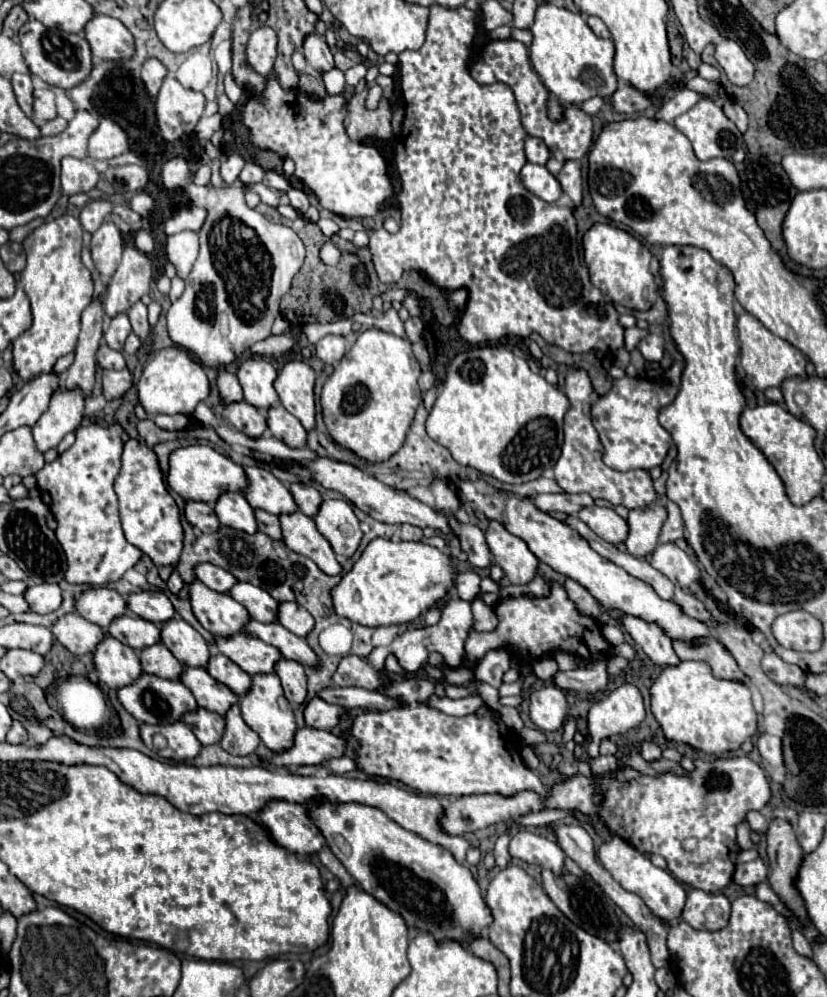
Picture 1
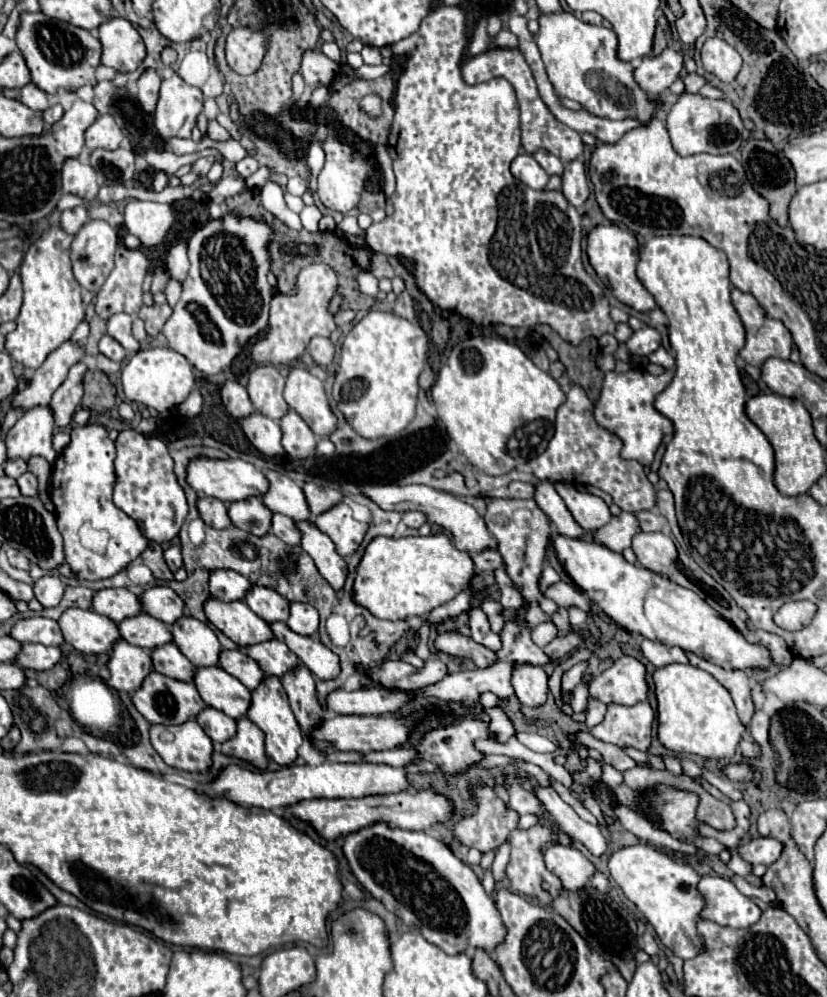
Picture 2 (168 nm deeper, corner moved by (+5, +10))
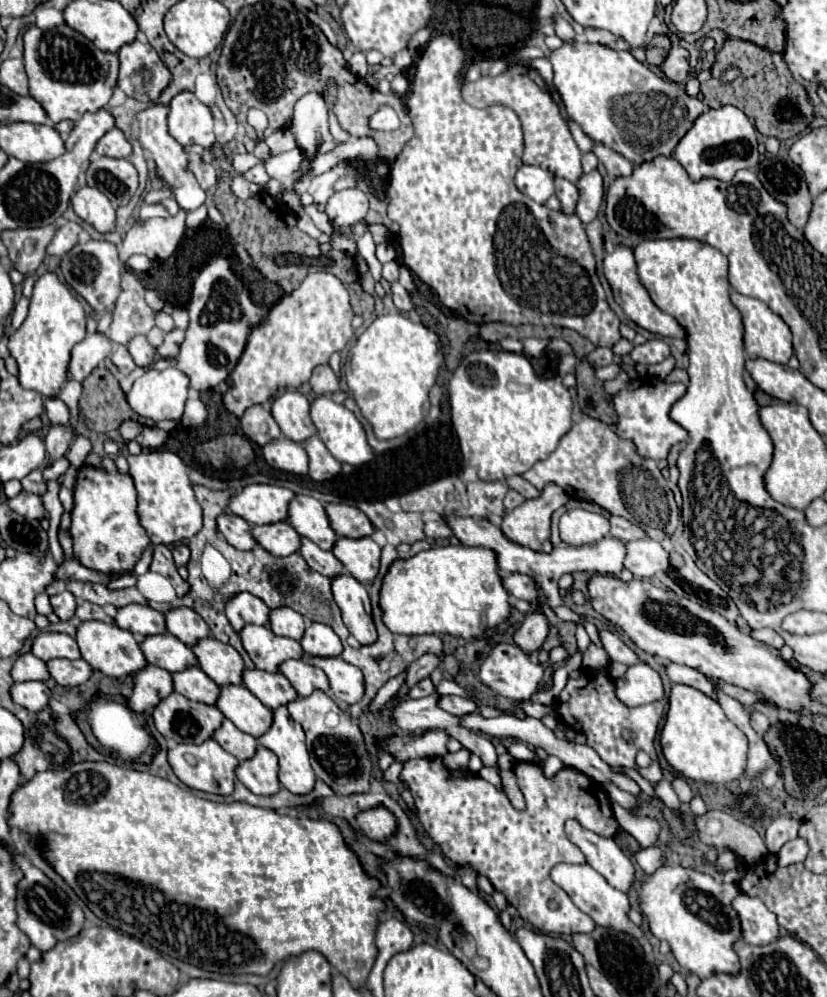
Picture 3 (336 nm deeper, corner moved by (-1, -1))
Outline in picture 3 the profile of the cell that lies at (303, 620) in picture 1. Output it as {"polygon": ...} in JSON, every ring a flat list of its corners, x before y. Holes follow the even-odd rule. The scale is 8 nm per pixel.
{"polygon":[[312,622,302,640,300,646,304,650,304,654,308,656,340,656,342,652,342,642,340,638,334,634,334,630,328,624,320,624,320,622]]}

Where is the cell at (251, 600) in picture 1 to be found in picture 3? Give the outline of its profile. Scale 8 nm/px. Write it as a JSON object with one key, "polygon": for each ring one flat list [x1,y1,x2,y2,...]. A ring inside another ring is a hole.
{"polygon":[[274,608,270,610,270,628,278,636,300,640,304,634,304,618,292,608]]}

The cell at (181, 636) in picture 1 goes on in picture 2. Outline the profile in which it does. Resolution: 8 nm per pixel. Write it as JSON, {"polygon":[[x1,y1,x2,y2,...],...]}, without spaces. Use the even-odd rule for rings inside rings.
{"polygon":[[182,617,170,629,174,635,174,645,178,645,178,649,182,649,182,653,190,657,198,669,218,665,222,645,206,623,194,621,194,617]]}

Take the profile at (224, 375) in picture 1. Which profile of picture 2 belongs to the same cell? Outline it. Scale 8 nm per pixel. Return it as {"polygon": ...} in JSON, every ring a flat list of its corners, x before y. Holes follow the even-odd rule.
{"polygon":[[228,381,222,387,222,401,224,401,228,413,238,421,242,421,244,417,254,413,254,405,248,397,248,391,236,381]]}

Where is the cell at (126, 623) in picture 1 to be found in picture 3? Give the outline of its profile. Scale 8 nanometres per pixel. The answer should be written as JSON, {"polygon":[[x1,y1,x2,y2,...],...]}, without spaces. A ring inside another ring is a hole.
{"polygon":[[168,632,146,636,140,642,140,650,144,652,148,664,160,666,168,672,178,672,188,666,196,666,194,652,184,642,180,642,176,636]]}

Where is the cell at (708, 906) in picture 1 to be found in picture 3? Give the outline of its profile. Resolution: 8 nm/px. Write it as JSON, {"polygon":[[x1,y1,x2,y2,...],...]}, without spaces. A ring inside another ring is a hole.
{"polygon":[[738,894,732,900,732,908,740,916,744,942,760,946,778,938,776,916,764,906,762,900,756,900,756,896]]}

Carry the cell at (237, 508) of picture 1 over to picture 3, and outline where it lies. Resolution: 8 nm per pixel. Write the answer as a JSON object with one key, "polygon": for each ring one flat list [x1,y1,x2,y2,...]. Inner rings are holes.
{"polygon":[[288,522,250,526,254,540,274,556,288,556,298,552,300,536]]}

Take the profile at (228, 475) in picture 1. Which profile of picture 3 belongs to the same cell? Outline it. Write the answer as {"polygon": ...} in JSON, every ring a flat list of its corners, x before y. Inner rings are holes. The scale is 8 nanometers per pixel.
{"polygon":[[250,484,228,500,228,510,250,524,272,524,286,520,288,502,294,492,274,484]]}

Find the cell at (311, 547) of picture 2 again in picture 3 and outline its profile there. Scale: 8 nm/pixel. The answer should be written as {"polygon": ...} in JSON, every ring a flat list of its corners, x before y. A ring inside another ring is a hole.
{"polygon":[[346,572,332,578,332,594,342,610,344,624,360,644,372,644,376,640,376,628,370,616,370,598,364,584]]}

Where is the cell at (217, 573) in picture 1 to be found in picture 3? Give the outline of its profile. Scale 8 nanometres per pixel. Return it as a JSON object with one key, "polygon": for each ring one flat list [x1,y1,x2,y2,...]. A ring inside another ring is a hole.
{"polygon":[[238,592,226,602,226,616,232,628,238,632,244,624,266,624,270,608,248,592]]}

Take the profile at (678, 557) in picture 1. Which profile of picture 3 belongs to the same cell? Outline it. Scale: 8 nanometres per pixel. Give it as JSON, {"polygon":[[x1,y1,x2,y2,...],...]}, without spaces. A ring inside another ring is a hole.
{"polygon":[[632,540,626,544,628,556,624,566,634,574,634,578,650,578,656,572,666,572,670,568,670,554,656,540]]}

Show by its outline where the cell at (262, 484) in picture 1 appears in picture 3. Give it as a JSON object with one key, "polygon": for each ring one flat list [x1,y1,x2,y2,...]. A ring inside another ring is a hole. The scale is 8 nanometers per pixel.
{"polygon":[[296,494,288,504,288,522,296,528,300,536,306,536,314,544,318,544,322,550,330,550,336,534,332,532,328,524,328,516,324,506,304,494]]}

